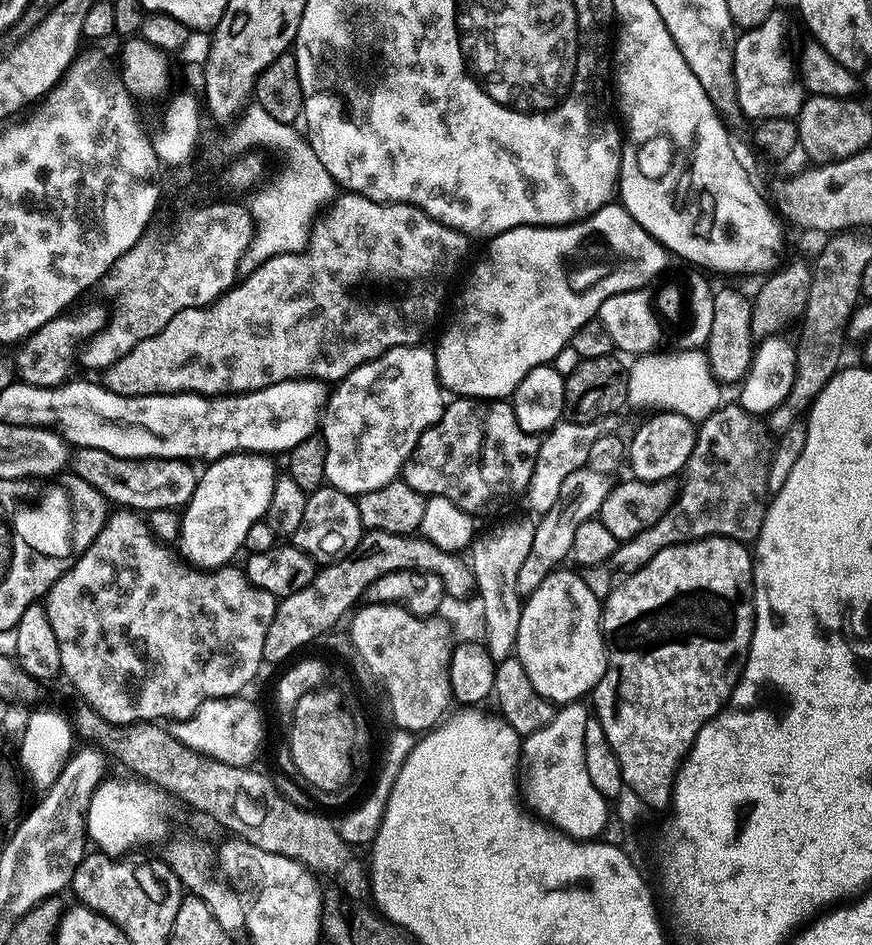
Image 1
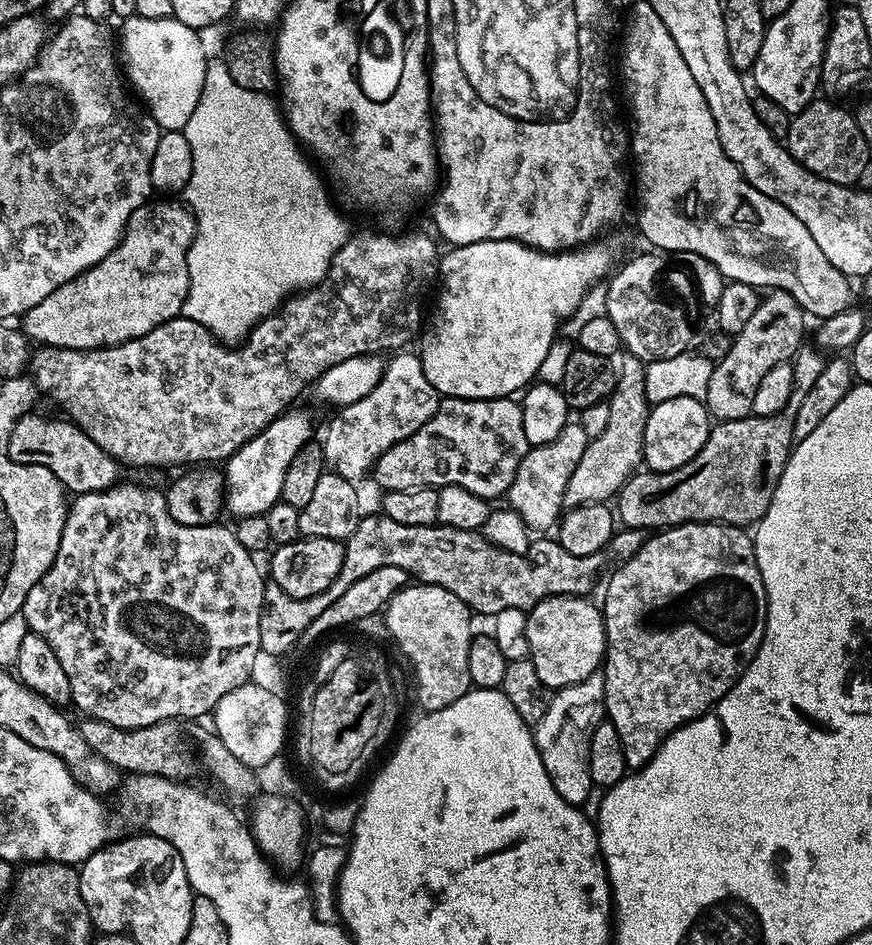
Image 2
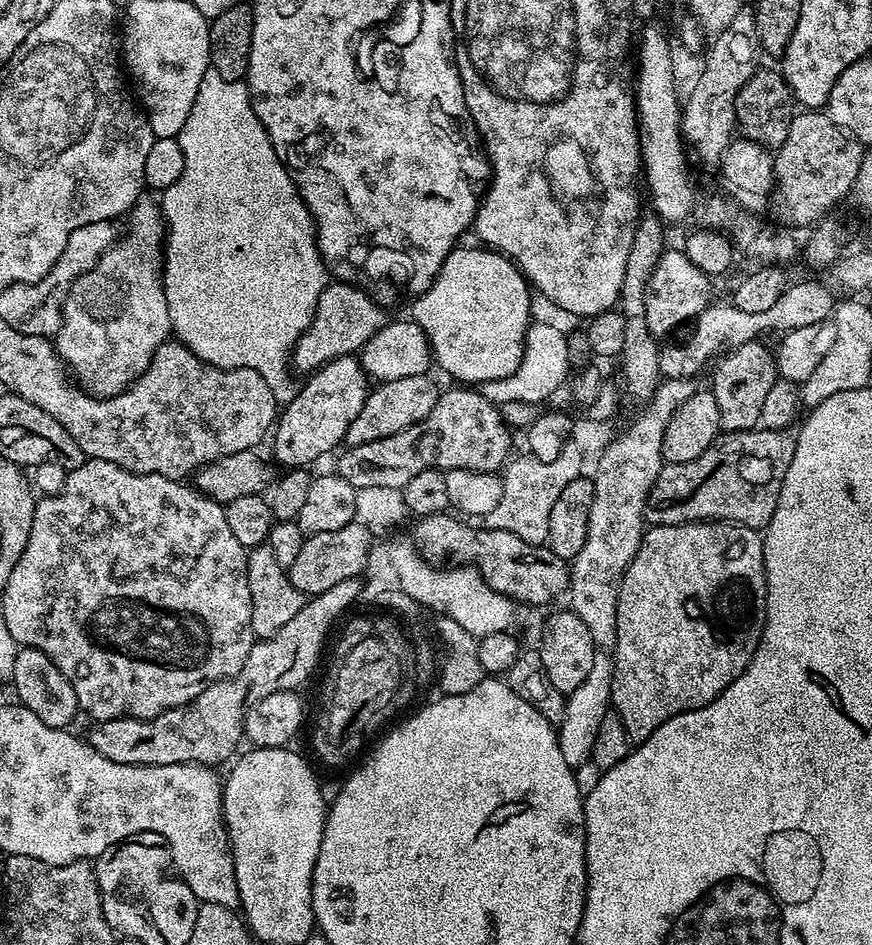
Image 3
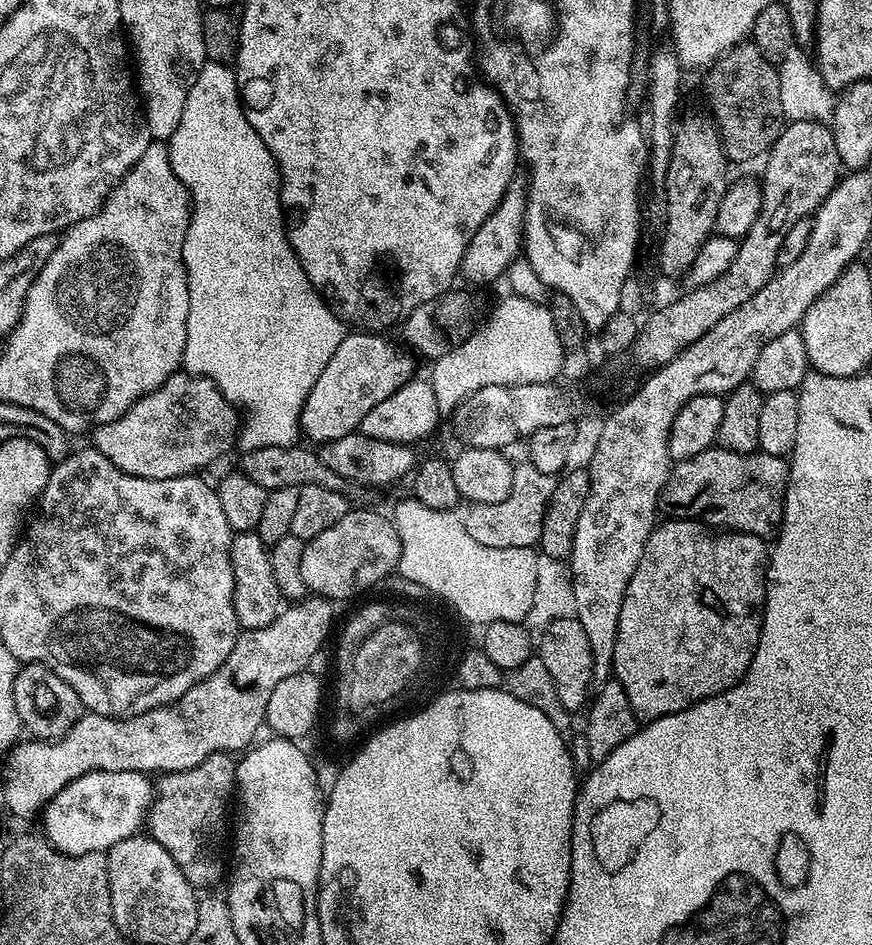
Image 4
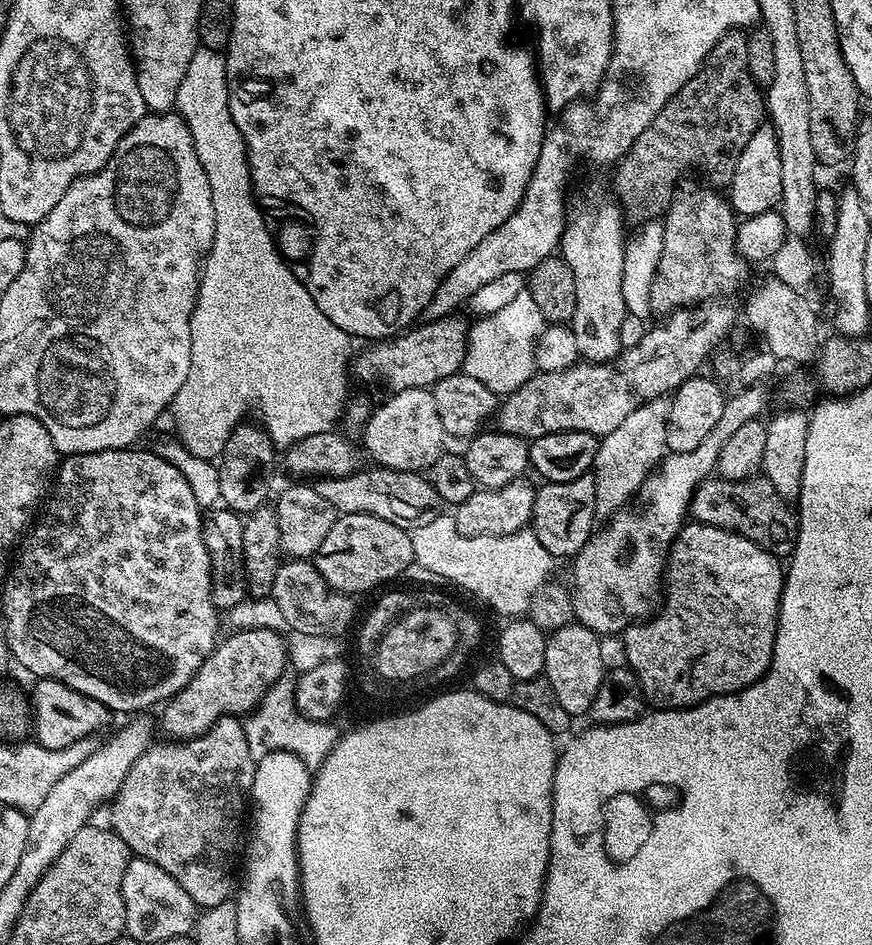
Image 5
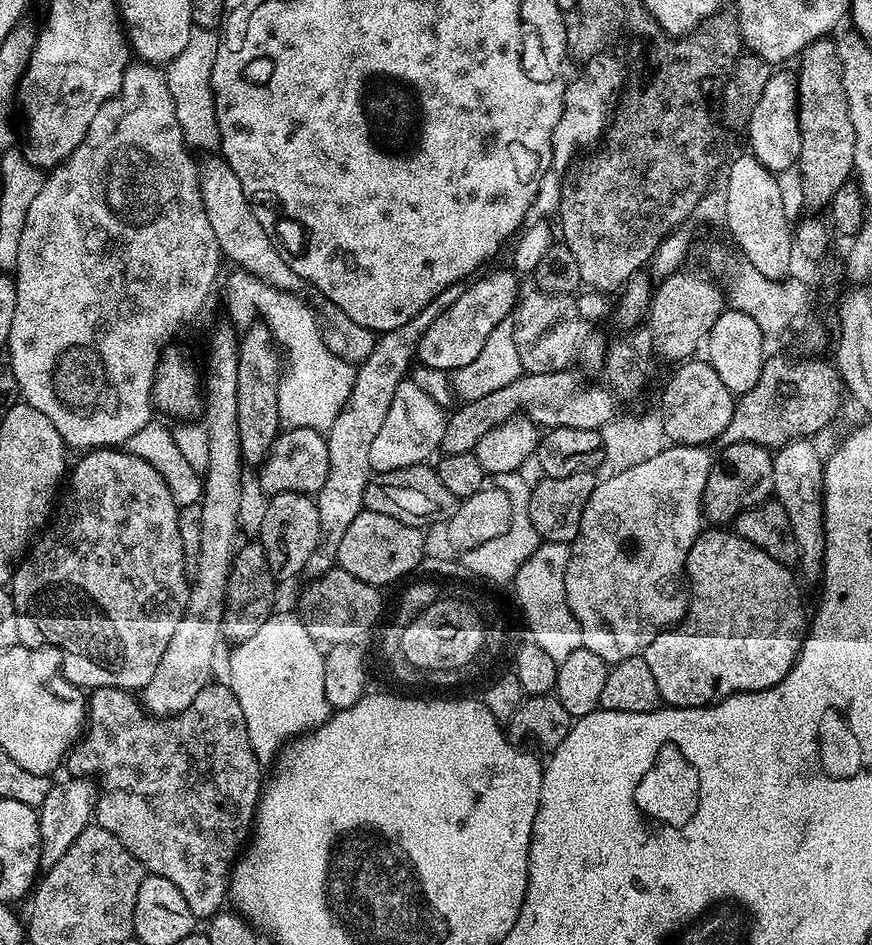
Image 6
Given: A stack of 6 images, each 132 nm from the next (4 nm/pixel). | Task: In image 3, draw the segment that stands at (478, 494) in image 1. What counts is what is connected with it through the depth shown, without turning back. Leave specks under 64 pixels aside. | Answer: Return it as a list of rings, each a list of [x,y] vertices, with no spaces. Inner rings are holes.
[[[452,386],[441,391],[434,410],[398,434],[370,442],[353,444],[339,453],[338,474],[356,489],[394,487],[403,490],[406,482],[422,470],[478,470],[499,473],[510,459],[513,429],[504,420],[504,413],[479,390],[468,386]]]

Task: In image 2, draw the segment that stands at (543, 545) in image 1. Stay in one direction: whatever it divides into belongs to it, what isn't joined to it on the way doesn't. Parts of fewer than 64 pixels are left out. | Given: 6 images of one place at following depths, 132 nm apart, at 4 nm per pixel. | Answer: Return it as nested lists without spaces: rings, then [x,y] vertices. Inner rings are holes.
[[[625,355],[623,359],[620,369],[615,369],[612,390],[606,400],[610,406],[606,430],[589,439],[578,466],[574,466],[570,482],[566,482],[565,509],[611,501],[623,488],[629,476],[641,467],[644,454],[644,427],[650,407],[644,381],[646,364],[637,356]]]

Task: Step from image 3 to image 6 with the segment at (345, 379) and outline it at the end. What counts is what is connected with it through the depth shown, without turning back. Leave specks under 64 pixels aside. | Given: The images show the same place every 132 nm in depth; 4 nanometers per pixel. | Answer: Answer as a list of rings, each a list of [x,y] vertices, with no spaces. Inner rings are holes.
[[[512,270],[507,271],[490,272],[486,276],[481,275],[476,278],[481,280],[473,279],[467,285],[469,288],[465,287],[461,291],[458,302],[442,310],[442,314],[438,314],[434,322],[430,322],[430,330],[422,334],[420,343],[416,345],[416,360],[420,364],[451,374],[462,366],[470,366],[470,362],[478,358],[482,346],[486,346],[490,330],[494,330],[498,322],[507,320],[513,315],[518,297],[521,295],[520,284],[516,281],[517,273]]]

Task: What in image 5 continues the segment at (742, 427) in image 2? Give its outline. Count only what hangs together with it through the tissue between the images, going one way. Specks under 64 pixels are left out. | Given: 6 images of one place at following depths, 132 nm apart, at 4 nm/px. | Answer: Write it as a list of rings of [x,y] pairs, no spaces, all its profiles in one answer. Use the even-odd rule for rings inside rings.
[[[764,475],[751,476],[745,480],[721,480],[709,478],[696,488],[690,505],[690,516],[695,523],[709,524],[750,538],[762,550],[781,558],[792,555],[792,545],[796,543],[797,517],[790,509],[789,501],[782,499],[778,490]]]

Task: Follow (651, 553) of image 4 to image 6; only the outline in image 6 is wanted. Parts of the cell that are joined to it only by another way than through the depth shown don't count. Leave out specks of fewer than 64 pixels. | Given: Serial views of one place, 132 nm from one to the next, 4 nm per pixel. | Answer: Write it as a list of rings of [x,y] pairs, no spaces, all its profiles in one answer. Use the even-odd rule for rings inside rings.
[[[734,530],[712,531],[716,532],[701,531],[694,546],[690,546],[690,554],[686,558],[684,575],[688,593],[688,611],[684,613],[684,619],[679,624],[666,629],[665,632],[658,633],[654,642],[650,642],[650,646],[646,646],[646,650],[642,654],[646,666],[650,666],[650,671],[654,673],[654,682],[658,685],[661,701],[670,708],[708,708],[711,704],[716,704],[719,700],[725,700],[739,692],[766,690],[778,682],[782,682],[782,678],[786,678],[786,674],[790,674],[794,662],[800,657],[810,623],[806,612],[804,616],[804,600],[800,597],[799,586],[796,585],[797,573],[789,565],[770,558],[770,554],[766,554],[766,550],[758,550],[758,546],[754,546],[754,542],[746,542],[746,538],[742,538]]]

